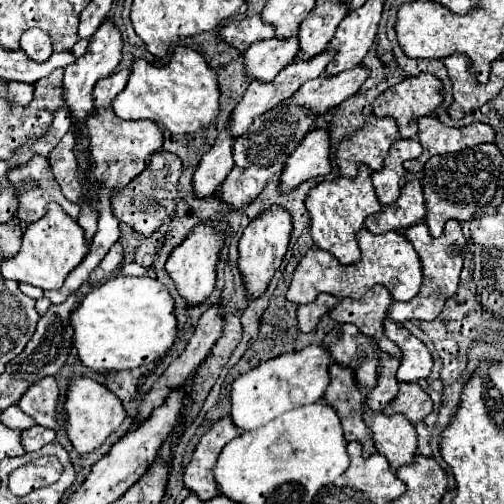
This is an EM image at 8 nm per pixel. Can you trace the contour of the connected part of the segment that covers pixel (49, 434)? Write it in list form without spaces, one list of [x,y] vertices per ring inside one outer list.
[[[33,425],[21,433],[21,445],[27,451],[39,451],[43,445],[51,441],[55,441],[55,431],[41,427],[41,425]]]

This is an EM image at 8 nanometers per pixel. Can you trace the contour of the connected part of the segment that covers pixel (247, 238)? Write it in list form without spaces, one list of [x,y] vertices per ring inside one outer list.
[[[267,209],[263,215],[259,215],[255,221],[251,221],[245,227],[239,239],[237,265],[239,265],[241,279],[245,283],[245,295],[249,301],[255,301],[267,291],[271,277],[275,275],[275,271],[279,269],[285,257],[289,237],[291,237],[291,221],[289,221],[289,213],[285,213],[283,209]]]

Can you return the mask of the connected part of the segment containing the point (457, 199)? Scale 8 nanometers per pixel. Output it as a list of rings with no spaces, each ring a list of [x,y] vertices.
[[[483,143],[449,155],[435,155],[425,163],[423,177],[419,181],[423,187],[427,207],[425,223],[429,227],[431,237],[439,237],[443,233],[445,221],[449,219],[457,219],[459,223],[469,221],[493,199],[501,177],[501,165],[503,155],[493,143]]]

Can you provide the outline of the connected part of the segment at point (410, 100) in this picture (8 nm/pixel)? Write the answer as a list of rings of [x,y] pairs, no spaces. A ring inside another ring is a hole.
[[[421,73],[417,77],[407,77],[401,83],[389,87],[371,105],[373,105],[373,113],[377,117],[393,117],[397,121],[399,135],[403,139],[413,139],[413,137],[417,137],[417,131],[419,131],[417,129],[417,119],[423,117],[423,115],[431,115],[441,101],[443,101],[443,85],[441,85],[441,81],[435,75]]]

